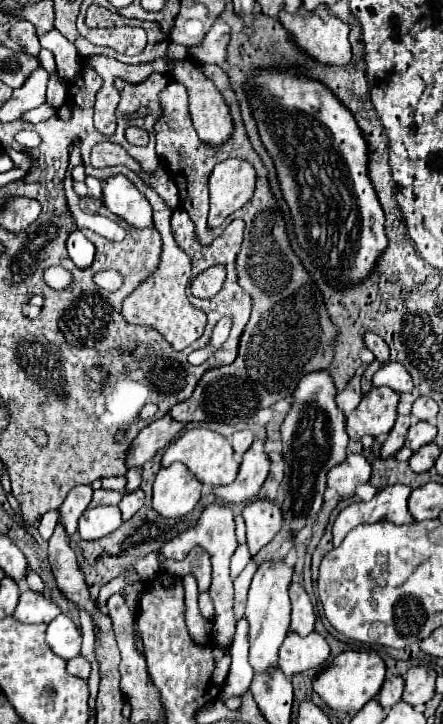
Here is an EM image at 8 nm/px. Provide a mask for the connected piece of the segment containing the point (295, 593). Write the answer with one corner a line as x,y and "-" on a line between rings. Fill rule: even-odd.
293,582
289,586
289,598
293,604
293,612
291,612
291,630
307,636
313,630
315,624
315,612
313,612
313,604
307,596
307,592
303,590
301,584

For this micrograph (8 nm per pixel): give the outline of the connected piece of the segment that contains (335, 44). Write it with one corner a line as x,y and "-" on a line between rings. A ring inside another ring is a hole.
317,6
315,10
299,8
297,12
281,10
279,20
293,34
293,40
297,42
297,46
303,48
309,56
317,58
319,62
329,62
329,64
335,64
335,66
345,66
351,60
351,44
347,40
349,26
341,18
337,18
329,10
329,6

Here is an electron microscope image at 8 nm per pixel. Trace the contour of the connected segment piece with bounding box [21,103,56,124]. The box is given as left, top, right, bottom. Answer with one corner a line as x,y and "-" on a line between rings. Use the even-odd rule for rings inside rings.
45,103
39,108
35,108
23,114
23,116
21,116
21,119
36,124
42,121
46,121
52,115
54,115
55,112
56,110
53,107

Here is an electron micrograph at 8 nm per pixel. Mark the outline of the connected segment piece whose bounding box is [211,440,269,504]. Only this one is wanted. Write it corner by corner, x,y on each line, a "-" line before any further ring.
255,440
253,446
243,456
235,482
231,482
229,486
211,488
211,494
229,504
247,504
253,498
257,498
267,478
267,472
269,472
269,458
263,452
263,442

